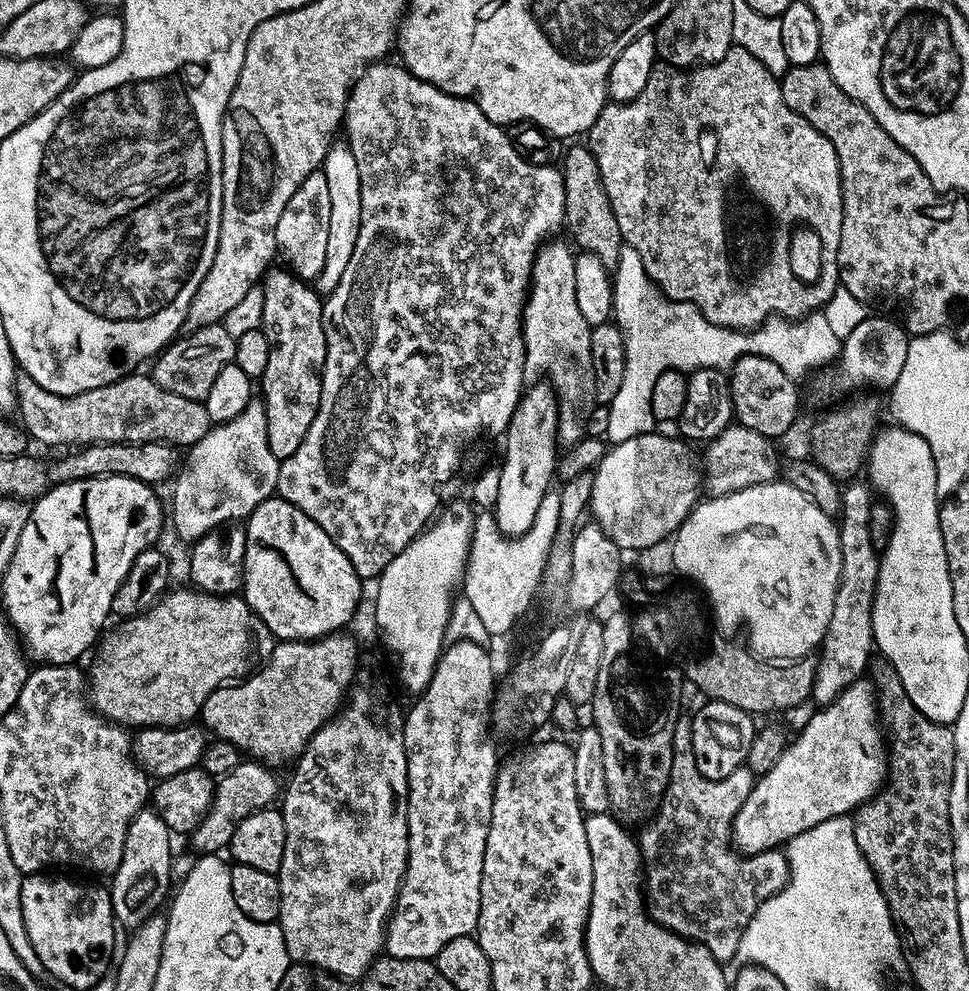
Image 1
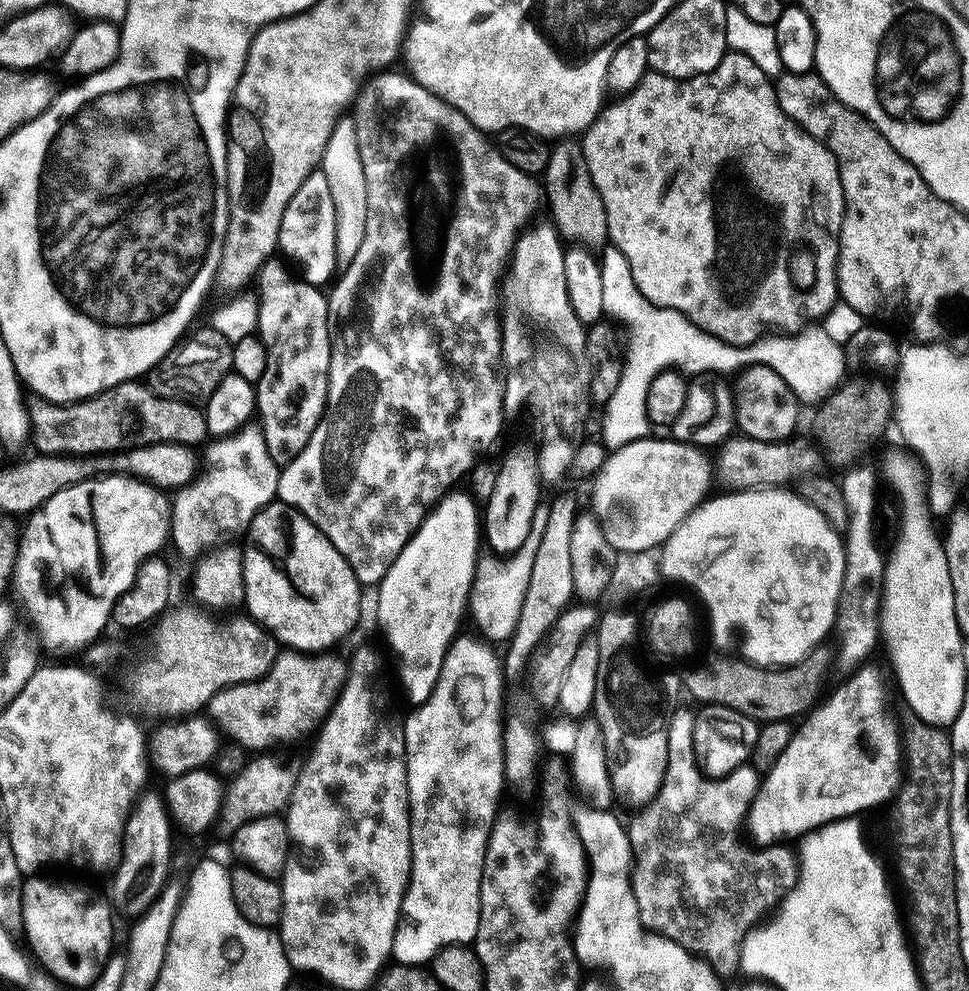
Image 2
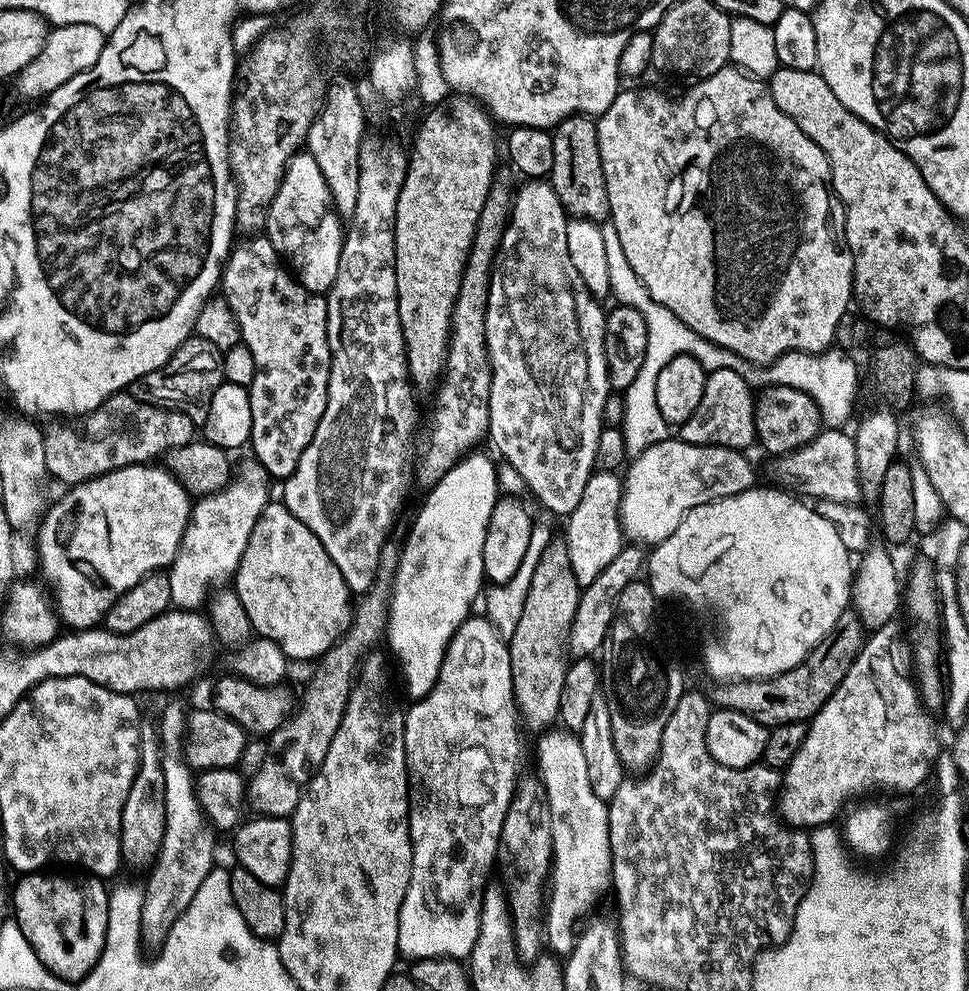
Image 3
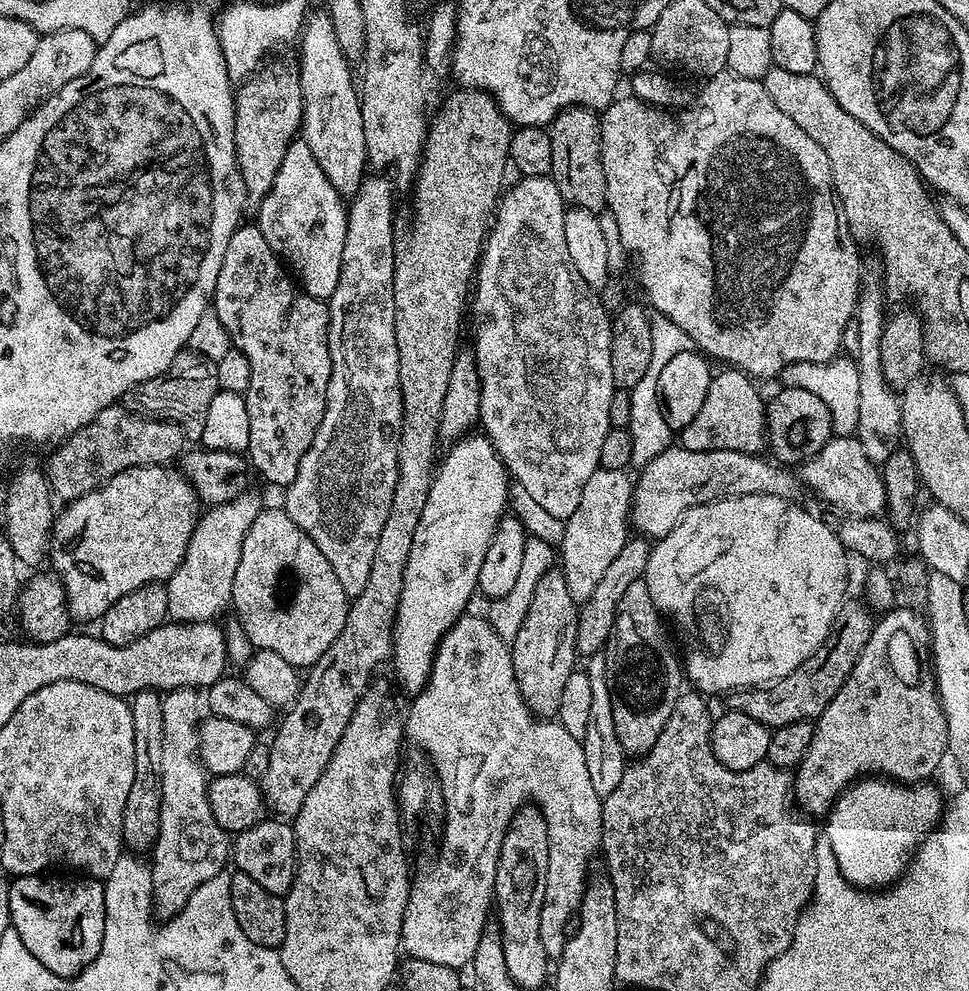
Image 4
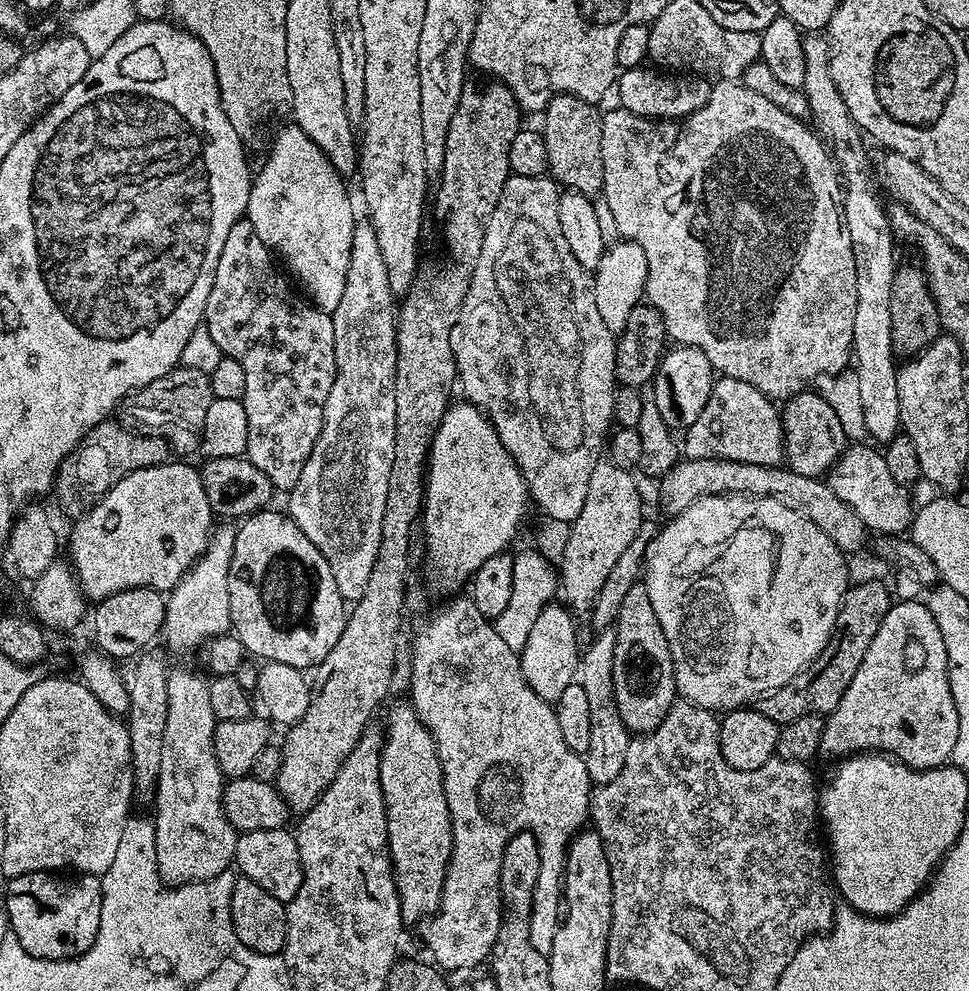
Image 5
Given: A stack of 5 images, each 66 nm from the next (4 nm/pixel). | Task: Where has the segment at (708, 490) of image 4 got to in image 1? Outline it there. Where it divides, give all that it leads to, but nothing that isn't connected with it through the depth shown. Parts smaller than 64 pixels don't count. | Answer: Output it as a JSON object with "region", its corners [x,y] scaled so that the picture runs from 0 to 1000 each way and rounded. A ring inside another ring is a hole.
{"region":[[[676,435],[668,436],[666,440],[659,440],[658,442],[650,442],[646,446],[641,448],[632,448],[631,451],[624,455],[623,460],[620,462],[619,467],[613,472],[614,482],[612,490],[612,498],[609,508],[609,517],[615,521],[613,522],[614,528],[618,529],[621,536],[628,541],[628,543],[639,551],[639,553],[650,553],[659,555],[669,551],[674,551],[675,548],[681,544],[687,544],[692,542],[697,538],[698,534],[702,532],[702,529],[708,522],[714,518],[714,514],[718,512],[720,508],[720,502],[724,496],[724,476],[720,471],[720,464],[714,461],[714,456],[709,447],[705,443],[697,442],[692,444],[689,440],[677,440]]]}

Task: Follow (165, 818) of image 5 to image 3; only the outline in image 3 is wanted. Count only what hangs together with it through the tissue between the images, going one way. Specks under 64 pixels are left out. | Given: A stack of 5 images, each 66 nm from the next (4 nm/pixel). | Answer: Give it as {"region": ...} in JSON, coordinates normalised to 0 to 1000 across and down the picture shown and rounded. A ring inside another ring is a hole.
{"region":[[[173,714],[165,723],[167,768],[170,779],[170,845],[166,858],[156,873],[153,893],[147,897],[147,911],[142,916],[144,948],[158,959],[164,958],[175,942],[182,927],[196,914],[204,894],[219,881],[223,864],[223,844],[218,831],[211,826],[211,818],[202,808],[199,776],[195,775],[184,754],[192,741],[191,715]]]}

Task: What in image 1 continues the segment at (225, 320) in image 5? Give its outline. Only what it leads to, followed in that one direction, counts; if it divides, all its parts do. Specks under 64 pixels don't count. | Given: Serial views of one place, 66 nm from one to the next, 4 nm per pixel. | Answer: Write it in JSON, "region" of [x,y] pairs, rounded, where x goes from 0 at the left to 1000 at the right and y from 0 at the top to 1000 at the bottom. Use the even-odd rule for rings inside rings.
{"region":[[[282,269],[271,280],[272,293],[272,325],[270,334],[279,345],[279,365],[275,365],[275,373],[270,380],[272,386],[272,413],[275,414],[275,438],[279,442],[279,455],[289,465],[299,462],[308,450],[316,442],[316,434],[320,434],[320,426],[328,418],[328,410],[332,402],[334,388],[334,366],[336,365],[336,337],[334,336],[334,303],[321,286],[292,269]]]}

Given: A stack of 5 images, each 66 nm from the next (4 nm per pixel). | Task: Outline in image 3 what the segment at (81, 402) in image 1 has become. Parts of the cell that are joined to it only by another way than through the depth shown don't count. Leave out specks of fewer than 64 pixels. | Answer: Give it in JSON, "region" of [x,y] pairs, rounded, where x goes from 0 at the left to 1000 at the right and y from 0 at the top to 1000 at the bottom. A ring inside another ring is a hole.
{"region":[[[135,395],[121,396],[115,400],[105,410],[101,410],[86,422],[70,422],[65,426],[54,426],[51,432],[44,433],[45,453],[47,454],[47,470],[50,480],[53,483],[63,484],[66,490],[88,488],[98,480],[108,480],[110,476],[117,476],[123,472],[129,472],[135,468],[153,468],[160,460],[168,461],[175,454],[184,450],[192,450],[203,443],[204,432],[198,423],[180,412],[166,412],[164,408],[158,408],[152,403],[143,404],[135,400]]]}

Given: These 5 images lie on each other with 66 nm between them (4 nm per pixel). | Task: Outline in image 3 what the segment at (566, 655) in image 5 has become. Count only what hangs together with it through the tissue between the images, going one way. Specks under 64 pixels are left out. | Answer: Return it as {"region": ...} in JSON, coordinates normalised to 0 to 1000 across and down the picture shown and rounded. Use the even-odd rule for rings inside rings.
{"region":[[[578,543],[558,553],[537,626],[522,648],[536,730],[554,741],[567,738],[578,720],[580,692],[585,678],[583,667],[578,667],[579,654],[581,656],[585,649],[600,596],[588,567],[585,546]]]}

